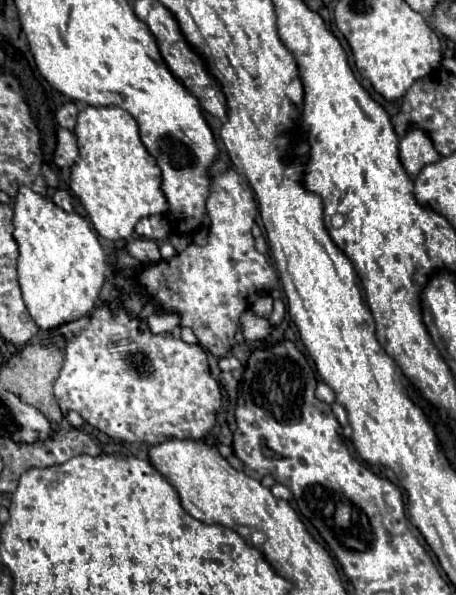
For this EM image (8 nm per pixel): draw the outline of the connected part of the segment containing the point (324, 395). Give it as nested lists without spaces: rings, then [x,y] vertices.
[[[324,382],[318,384],[318,388],[316,388],[316,398],[322,400],[322,402],[326,402],[326,404],[334,404],[334,402],[336,402],[336,398],[334,398],[334,390],[332,390],[330,386],[326,386]]]

